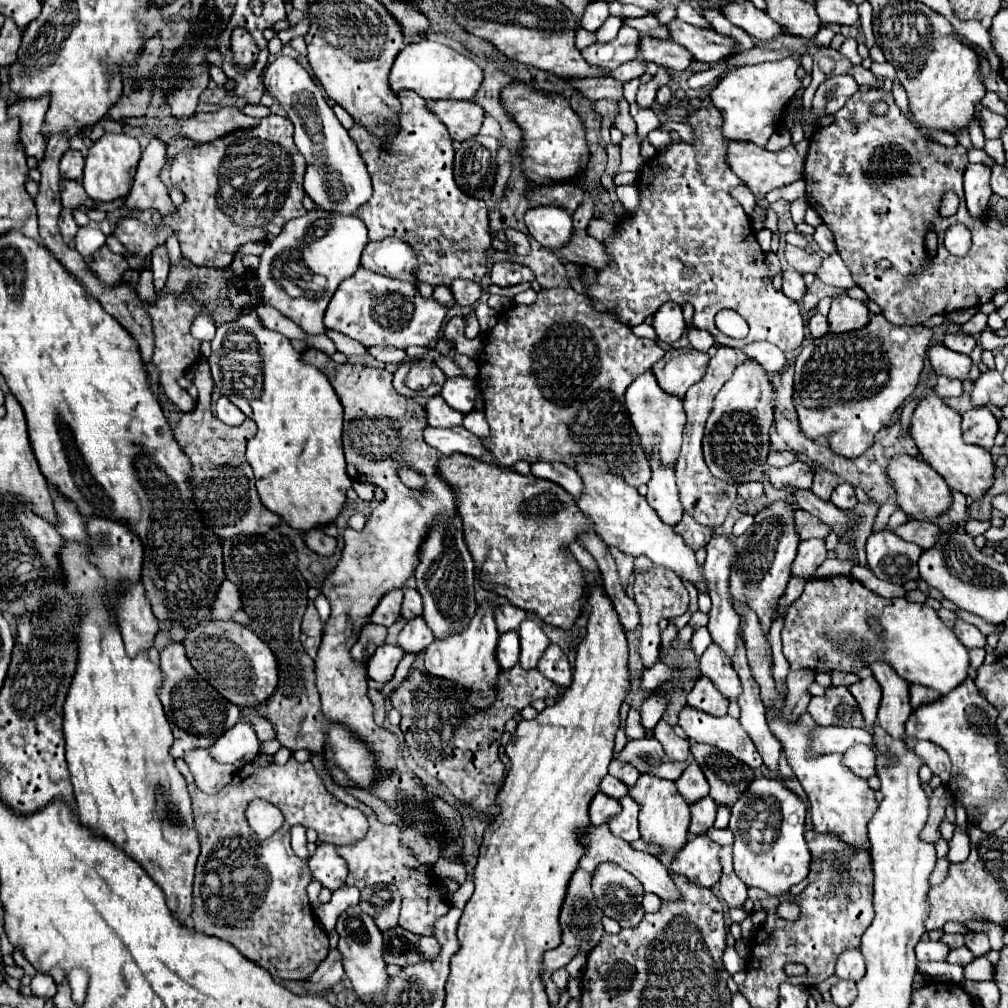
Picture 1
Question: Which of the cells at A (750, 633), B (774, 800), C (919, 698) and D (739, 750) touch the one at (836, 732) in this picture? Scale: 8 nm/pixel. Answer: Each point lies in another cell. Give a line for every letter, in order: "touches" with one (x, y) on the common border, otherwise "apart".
A: touches (821, 752)
B: apart
C: apart
D: apart

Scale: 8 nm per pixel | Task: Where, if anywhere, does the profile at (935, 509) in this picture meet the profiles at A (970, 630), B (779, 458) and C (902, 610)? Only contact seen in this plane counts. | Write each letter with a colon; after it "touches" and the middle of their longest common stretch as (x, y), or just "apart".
A: apart
B: apart
C: apart

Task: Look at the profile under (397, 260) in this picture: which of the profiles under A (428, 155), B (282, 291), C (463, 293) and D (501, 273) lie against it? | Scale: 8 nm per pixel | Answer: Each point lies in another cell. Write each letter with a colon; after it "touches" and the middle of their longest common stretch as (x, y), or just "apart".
A: touches (409, 245)
B: touches (361, 253)
C: apart
D: apart

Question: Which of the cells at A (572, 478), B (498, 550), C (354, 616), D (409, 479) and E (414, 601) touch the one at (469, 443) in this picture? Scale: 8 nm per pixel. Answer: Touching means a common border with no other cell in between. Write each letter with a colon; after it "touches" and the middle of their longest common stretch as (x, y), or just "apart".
A: apart
B: touches (462, 454)
C: touches (428, 443)
D: apart
E: apart

